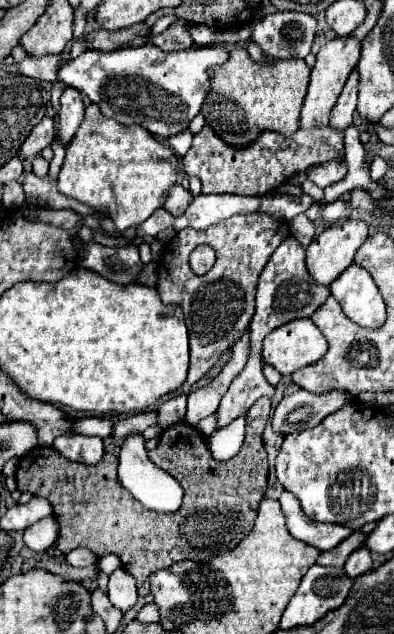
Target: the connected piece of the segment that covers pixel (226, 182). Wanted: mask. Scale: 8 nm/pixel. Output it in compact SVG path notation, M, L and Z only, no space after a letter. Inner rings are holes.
M351 36L335 38L319 50L317 64L311 70L309 90L301 108L299 128L291 136L281 136L271 130L265 130L249 146L237 148L223 142L219 136L215 136L215 132L211 132L211 126L205 124L203 130L193 136L193 144L189 152L183 156L185 174L197 176L201 180L203 194L227 192L227 194L261 196L291 182L291 178L297 176L299 172L307 172L331 160L343 160L345 158L343 132L331 128L329 114L341 94L345 80L357 66L359 54L361 54L361 44Z

